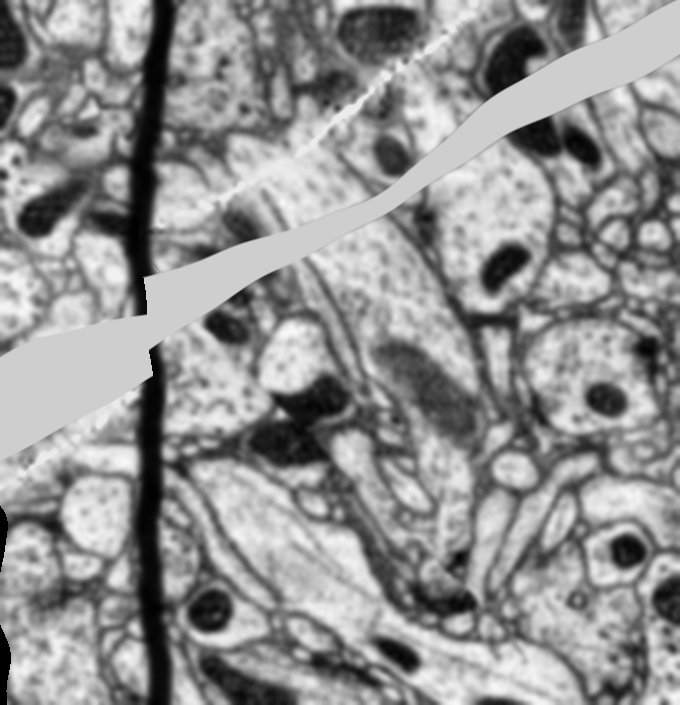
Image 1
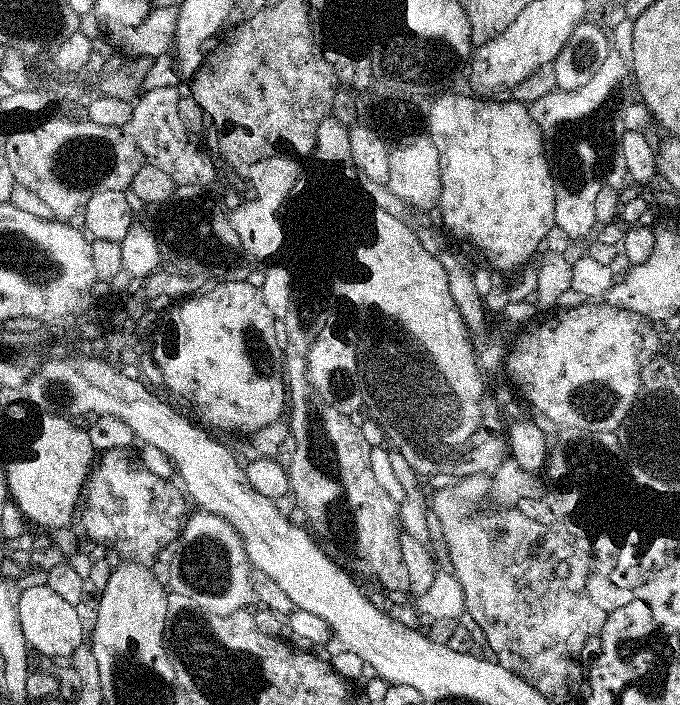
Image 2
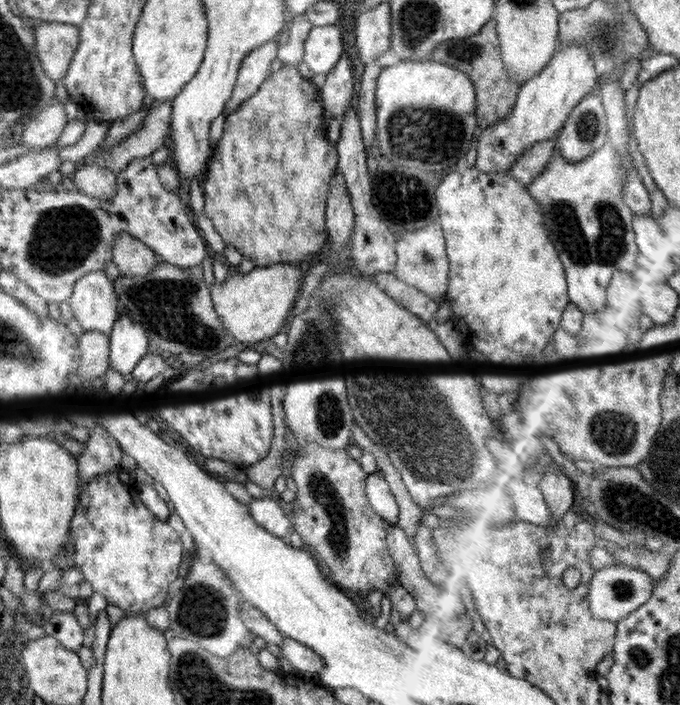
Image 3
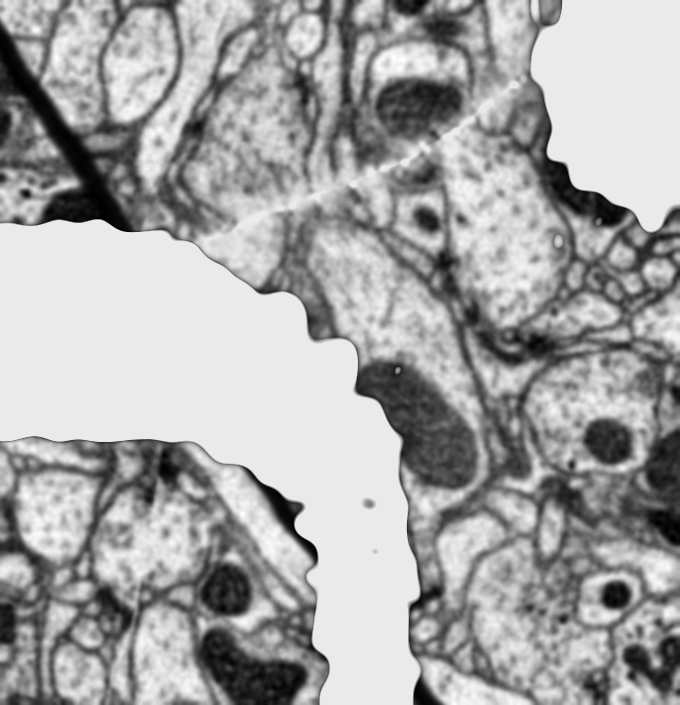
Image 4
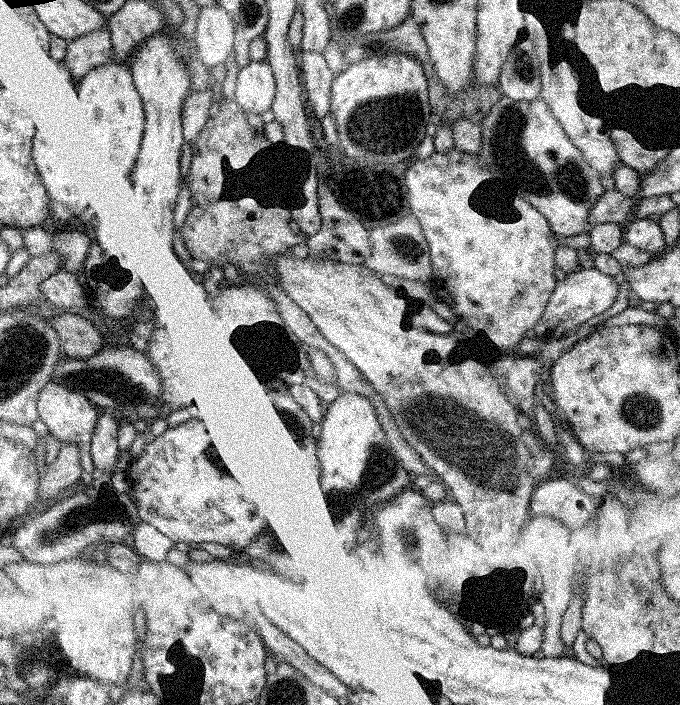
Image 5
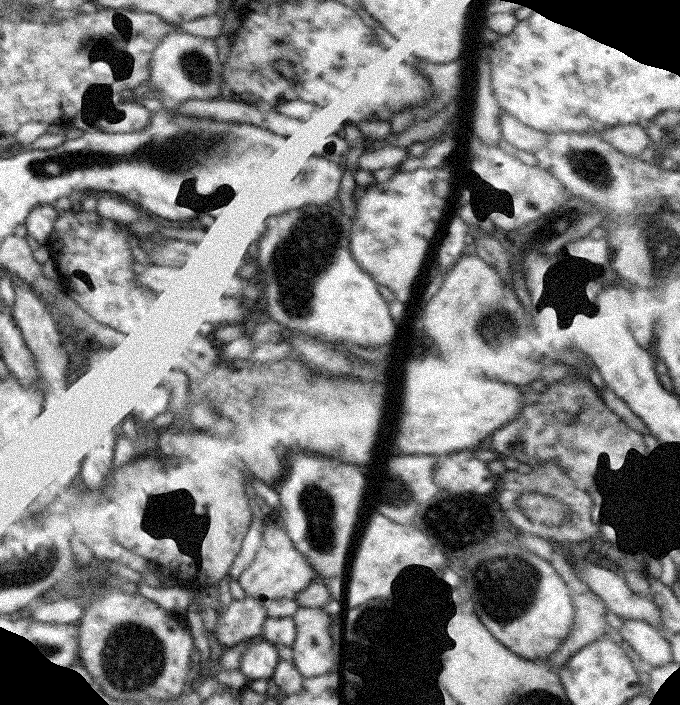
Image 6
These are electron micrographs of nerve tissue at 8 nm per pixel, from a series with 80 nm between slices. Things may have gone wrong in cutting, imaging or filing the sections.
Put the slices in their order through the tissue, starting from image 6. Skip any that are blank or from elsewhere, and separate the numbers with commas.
6, 1, 5, 4, 3, 2

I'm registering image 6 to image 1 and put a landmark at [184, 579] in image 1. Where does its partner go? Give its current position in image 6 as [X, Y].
[240, 75]

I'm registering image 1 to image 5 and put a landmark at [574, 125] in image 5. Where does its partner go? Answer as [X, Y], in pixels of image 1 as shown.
[608, 100]

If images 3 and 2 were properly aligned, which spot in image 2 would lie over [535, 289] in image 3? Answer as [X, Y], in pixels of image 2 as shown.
[522, 207]

